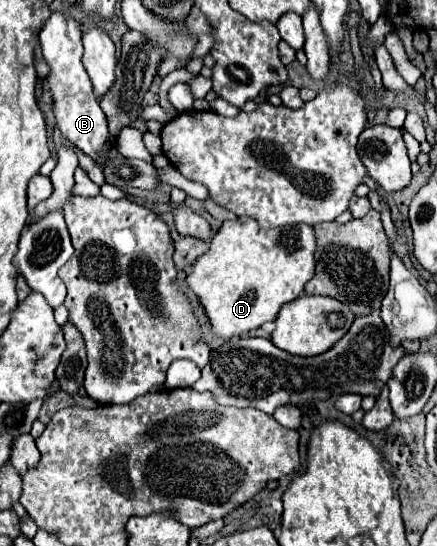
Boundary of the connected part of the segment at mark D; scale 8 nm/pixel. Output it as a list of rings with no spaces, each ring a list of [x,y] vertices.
[[[247,217],[225,221],[211,239],[209,251],[187,273],[187,285],[207,313],[211,335],[229,341],[241,333],[259,329],[267,321],[275,321],[281,305],[297,299],[305,283],[315,275],[313,251],[315,235],[309,225],[263,231],[255,221],[247,221]]]

